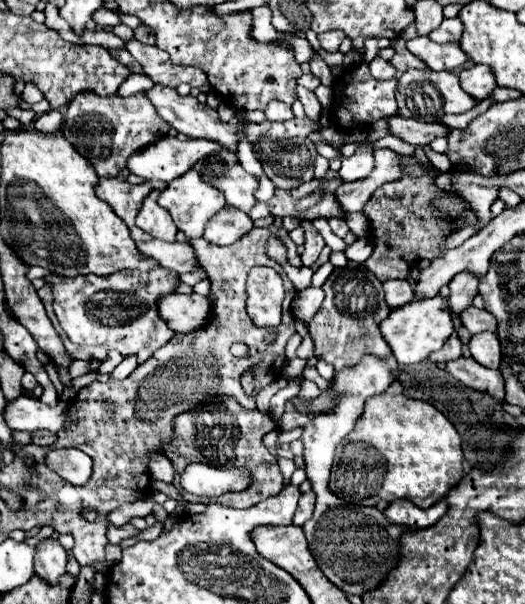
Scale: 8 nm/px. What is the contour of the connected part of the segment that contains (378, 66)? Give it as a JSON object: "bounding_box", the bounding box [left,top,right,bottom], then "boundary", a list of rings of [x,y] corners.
{"bounding_box":[369,57,395,81],"boundary":[[[375,57],[375,59],[369,63],[369,69],[371,69],[371,75],[373,75],[375,79],[379,79],[379,81],[383,81],[383,79],[393,79],[393,75],[395,75],[395,67],[393,67],[389,61],[381,59],[381,57]]]}

